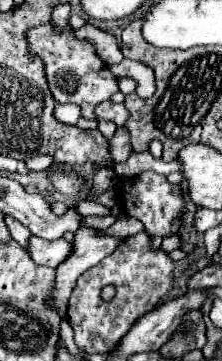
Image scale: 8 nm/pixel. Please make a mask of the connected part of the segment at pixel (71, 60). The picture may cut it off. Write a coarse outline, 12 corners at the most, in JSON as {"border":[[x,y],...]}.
{"border":[[39,25],[27,53],[43,61],[57,103],[95,119],[119,91],[91,41]]}

